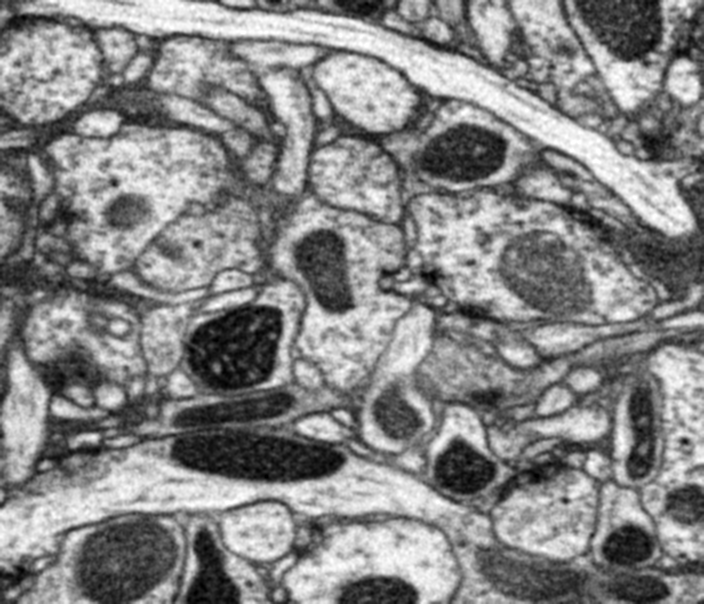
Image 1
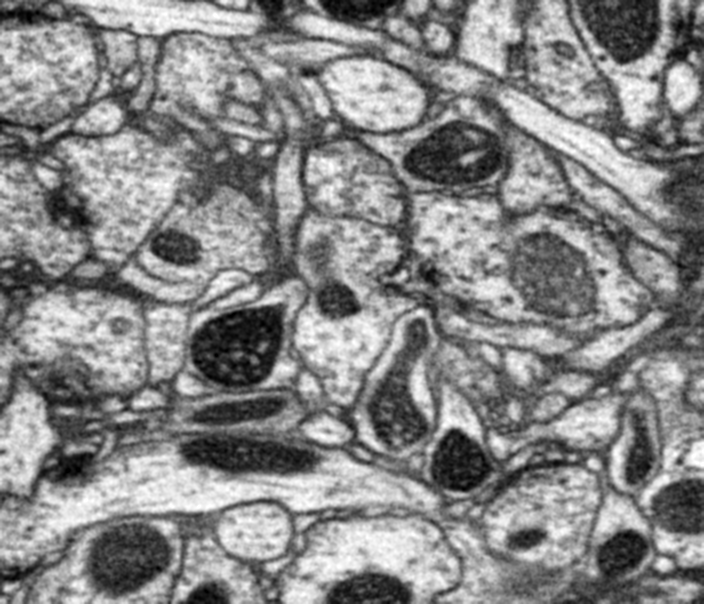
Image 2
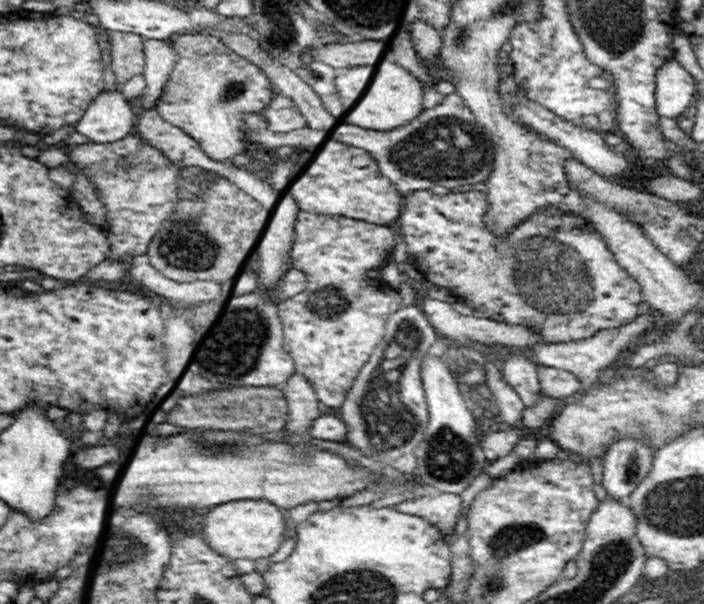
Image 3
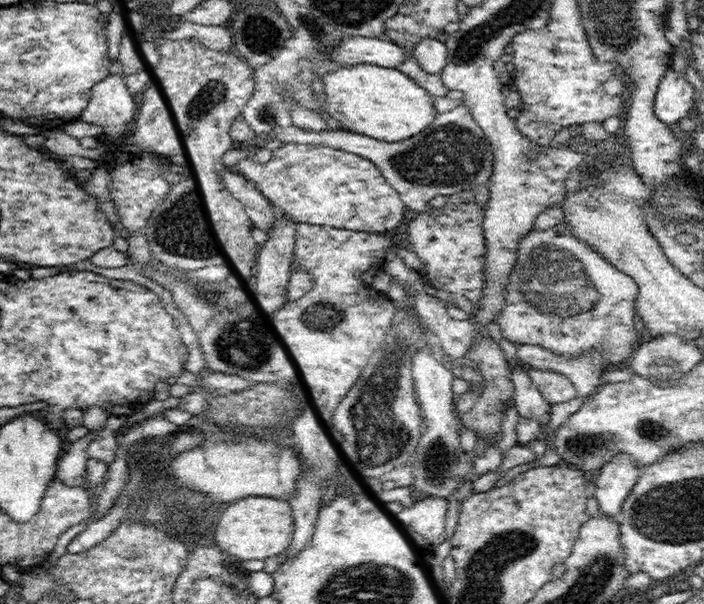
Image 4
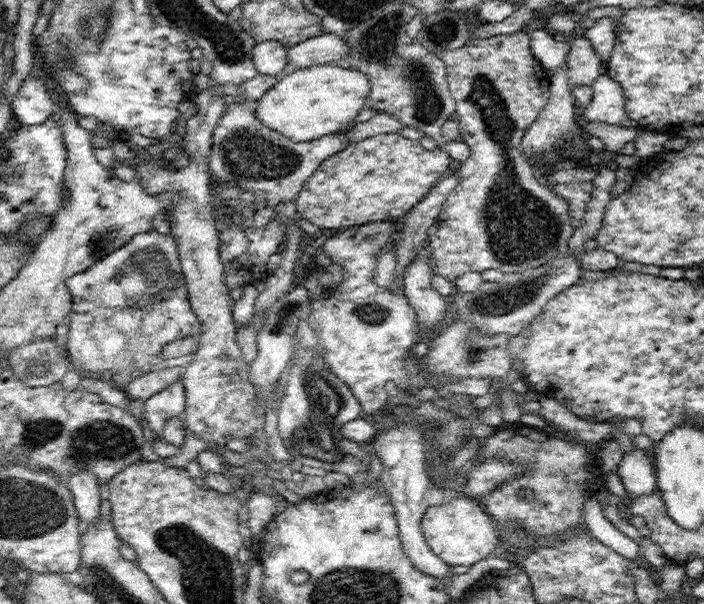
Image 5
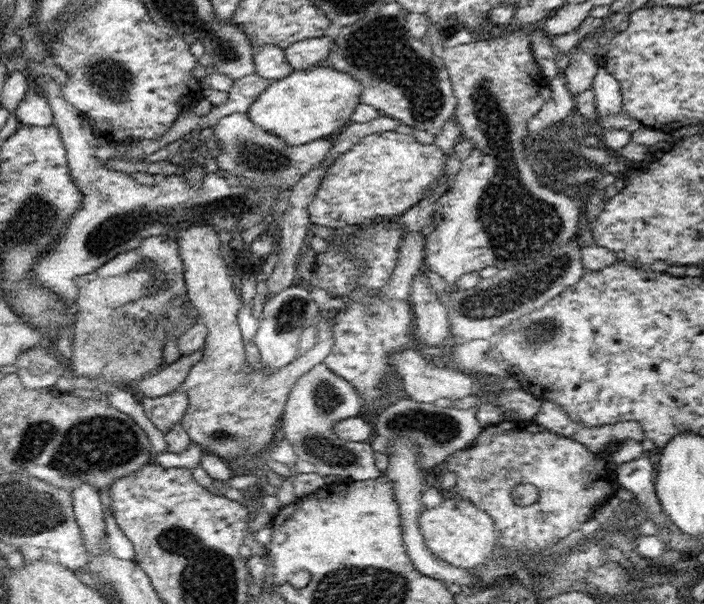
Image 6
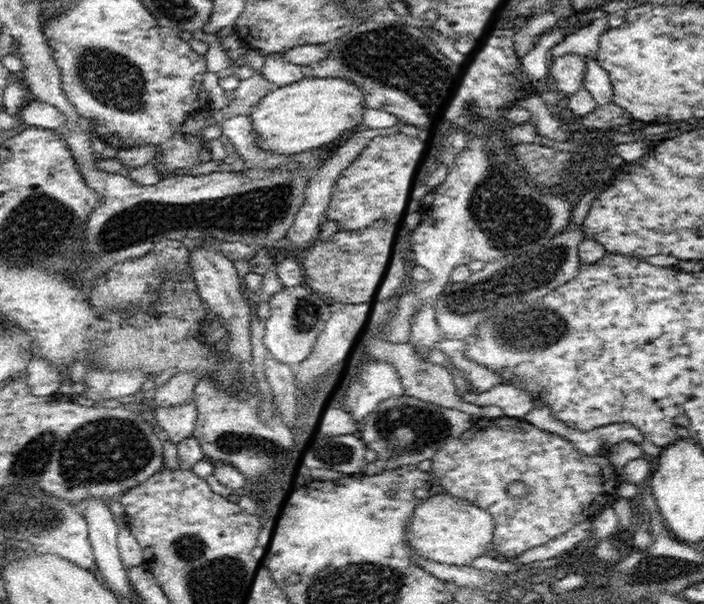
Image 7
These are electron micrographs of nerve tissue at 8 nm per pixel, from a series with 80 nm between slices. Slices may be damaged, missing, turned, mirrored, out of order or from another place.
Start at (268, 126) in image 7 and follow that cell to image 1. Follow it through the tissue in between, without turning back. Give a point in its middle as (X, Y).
(369, 93)

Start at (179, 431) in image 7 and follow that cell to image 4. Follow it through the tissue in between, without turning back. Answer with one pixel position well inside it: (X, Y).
(528, 400)

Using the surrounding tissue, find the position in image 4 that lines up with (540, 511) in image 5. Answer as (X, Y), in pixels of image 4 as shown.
(169, 508)

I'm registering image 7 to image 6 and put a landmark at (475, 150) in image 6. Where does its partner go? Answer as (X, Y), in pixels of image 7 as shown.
(462, 144)

